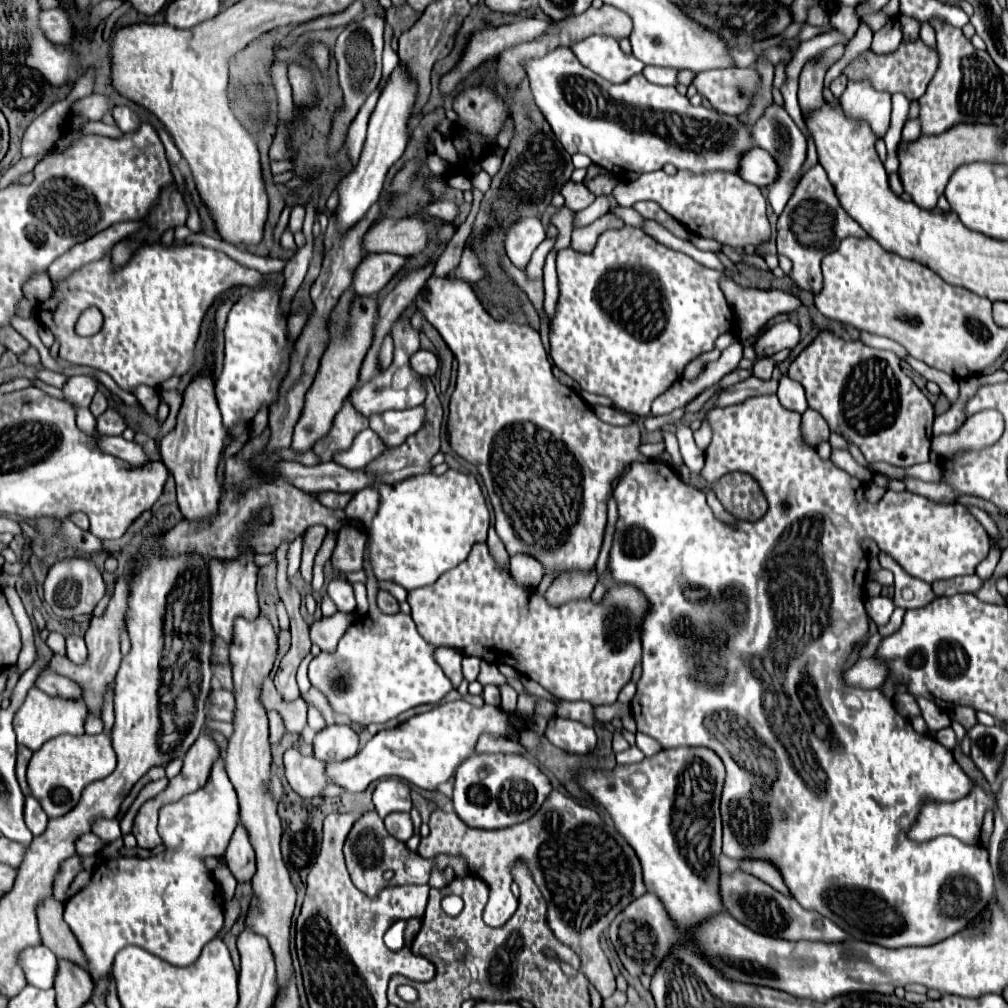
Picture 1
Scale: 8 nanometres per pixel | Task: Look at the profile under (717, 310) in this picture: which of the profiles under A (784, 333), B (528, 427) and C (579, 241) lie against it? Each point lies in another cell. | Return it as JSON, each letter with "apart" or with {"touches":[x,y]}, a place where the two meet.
{"A":"apart","B":{"touches":[551,359]},"C":{"touches":[596,240]}}

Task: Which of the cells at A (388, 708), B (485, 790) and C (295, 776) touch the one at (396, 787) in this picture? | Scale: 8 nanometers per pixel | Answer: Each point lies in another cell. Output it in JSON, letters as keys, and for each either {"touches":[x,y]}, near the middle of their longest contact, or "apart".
{"A":"apart","B":"apart","C":"apart"}

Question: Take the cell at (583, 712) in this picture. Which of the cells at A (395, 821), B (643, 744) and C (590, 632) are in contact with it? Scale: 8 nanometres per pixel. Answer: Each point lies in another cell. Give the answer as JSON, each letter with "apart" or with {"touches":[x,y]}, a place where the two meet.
{"A":"apart","B":"apart","C":{"touches":[578,700]}}

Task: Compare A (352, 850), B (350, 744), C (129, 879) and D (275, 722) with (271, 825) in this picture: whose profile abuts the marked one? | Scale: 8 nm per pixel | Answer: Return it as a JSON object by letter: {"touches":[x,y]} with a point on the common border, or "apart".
{"A":"apart","B":"apart","C":{"touches":[232,787]},"D":{"touches":[268,729]}}

